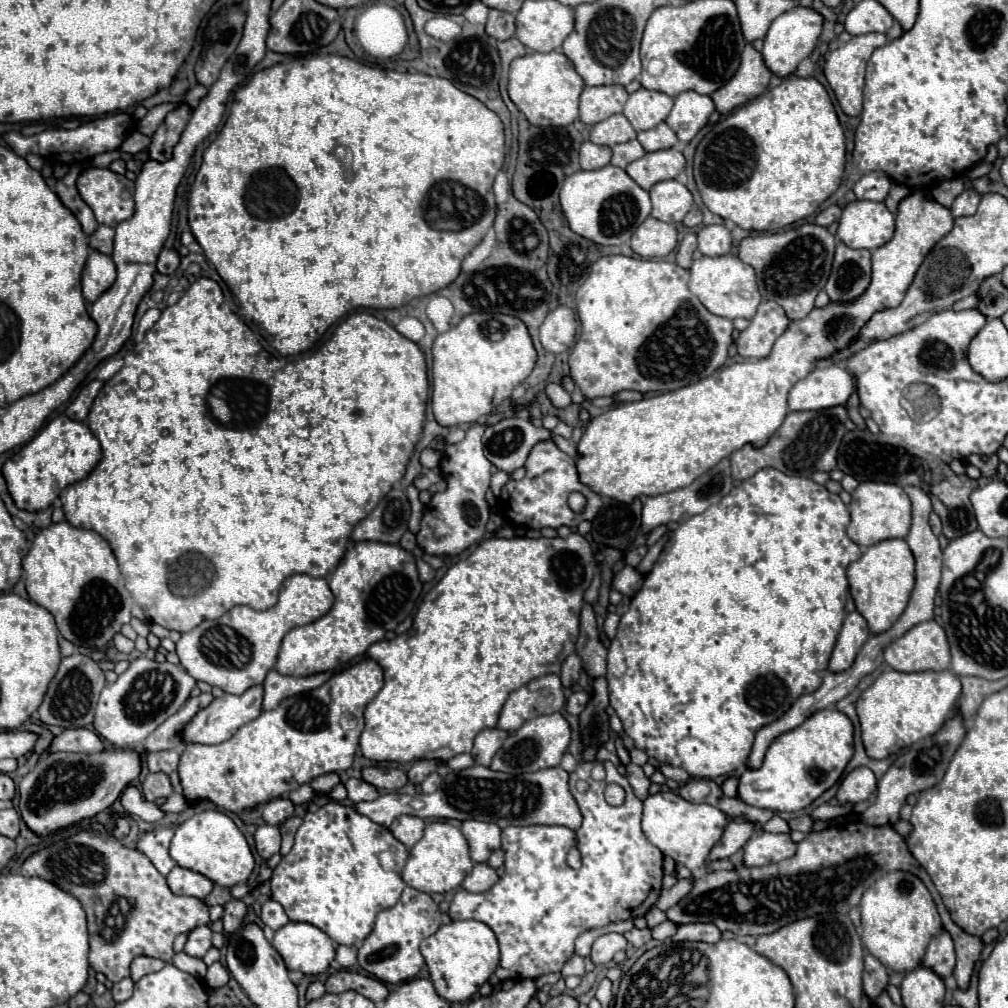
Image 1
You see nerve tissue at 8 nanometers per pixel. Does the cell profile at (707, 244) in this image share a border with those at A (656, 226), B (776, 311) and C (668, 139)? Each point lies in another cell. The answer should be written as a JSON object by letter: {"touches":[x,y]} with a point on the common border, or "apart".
{"A":"apart","B":"apart","C":"apart"}

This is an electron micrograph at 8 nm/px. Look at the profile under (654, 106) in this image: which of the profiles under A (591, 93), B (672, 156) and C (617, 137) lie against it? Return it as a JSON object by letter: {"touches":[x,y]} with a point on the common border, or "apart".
{"A":{"touches":[625,103]},"B":"apart","C":{"touches":[629,122]}}

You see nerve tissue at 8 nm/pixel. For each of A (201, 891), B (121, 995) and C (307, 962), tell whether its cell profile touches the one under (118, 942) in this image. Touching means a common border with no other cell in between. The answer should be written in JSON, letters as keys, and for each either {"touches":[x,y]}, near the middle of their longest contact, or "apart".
{"A":{"touches":[179,894]},"B":{"touches":[121,979]},"C":"apart"}

